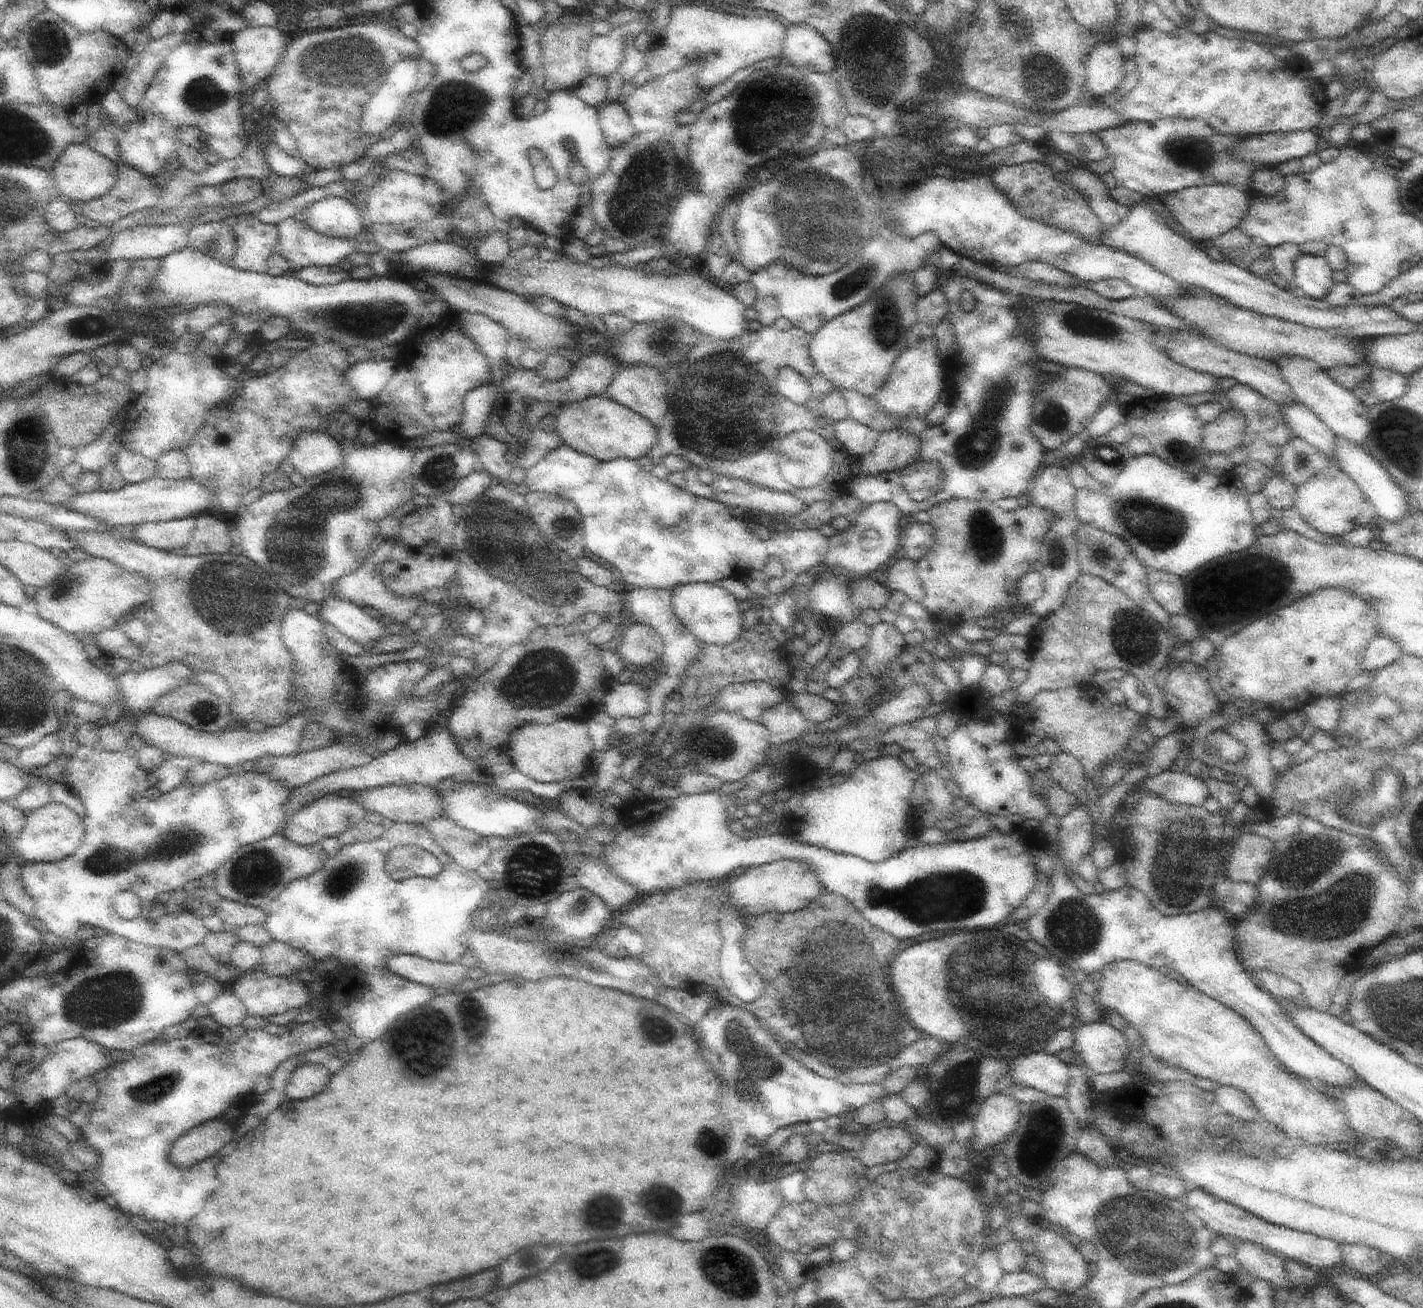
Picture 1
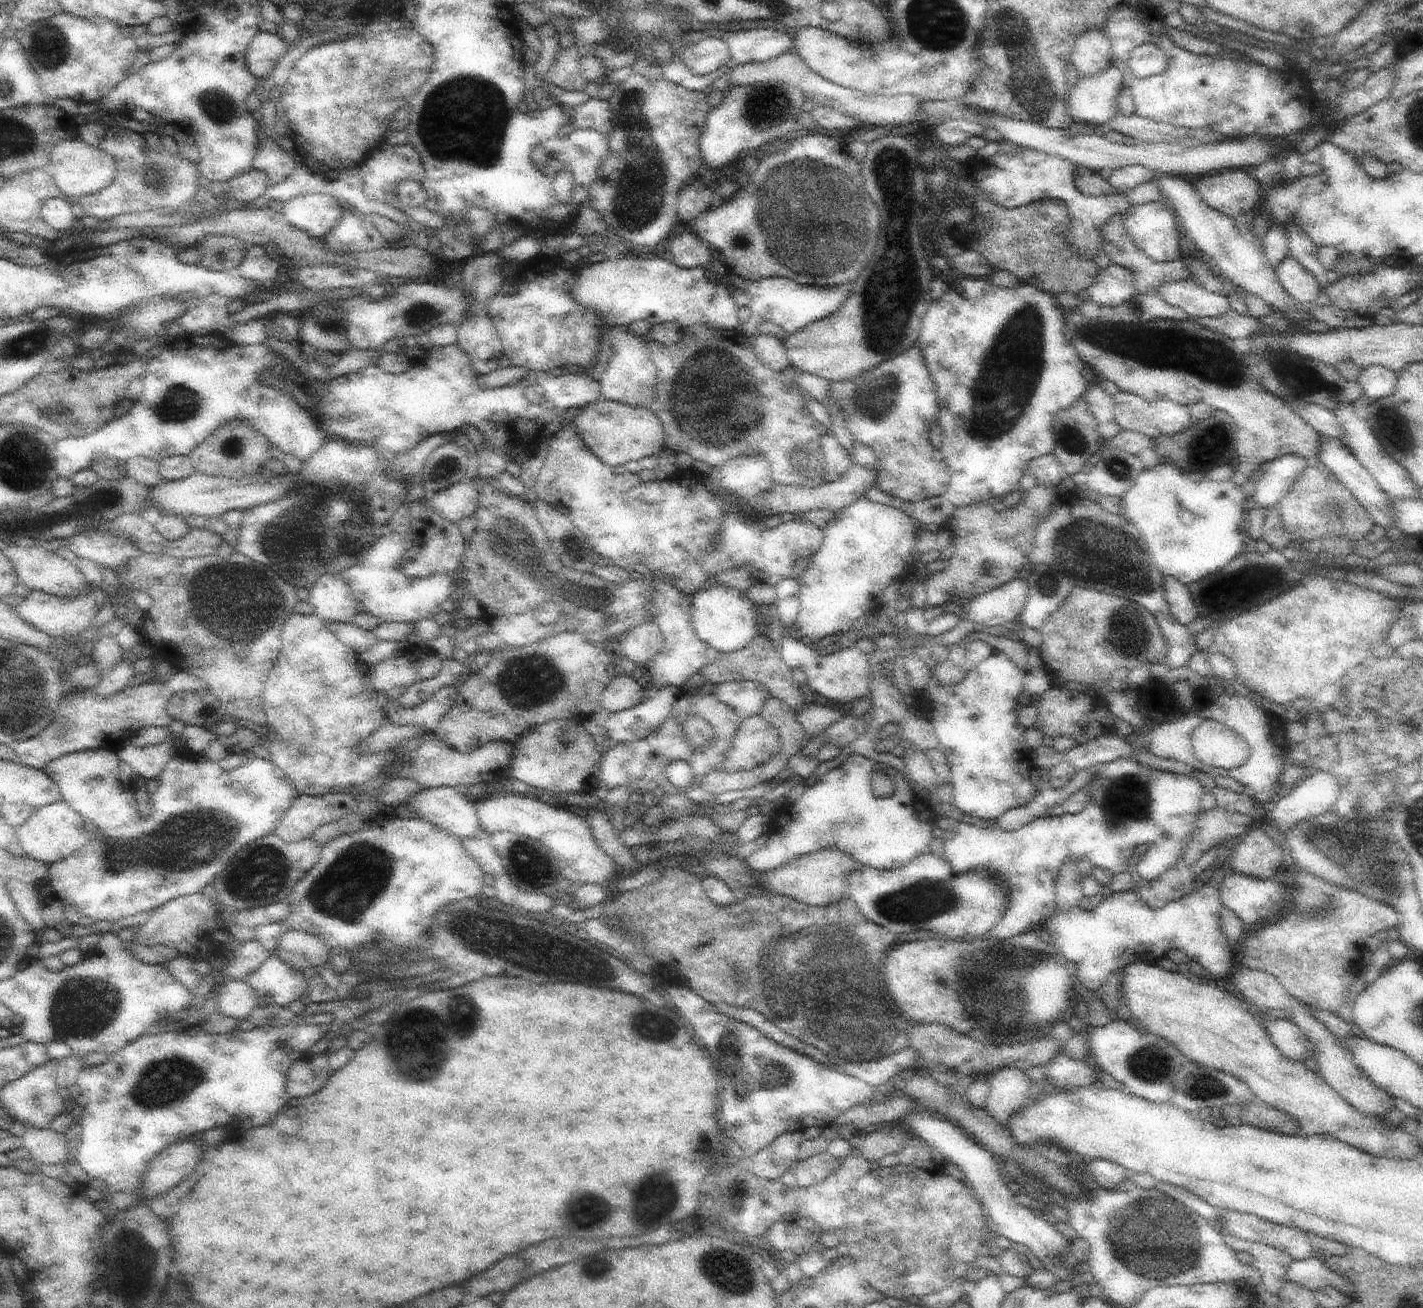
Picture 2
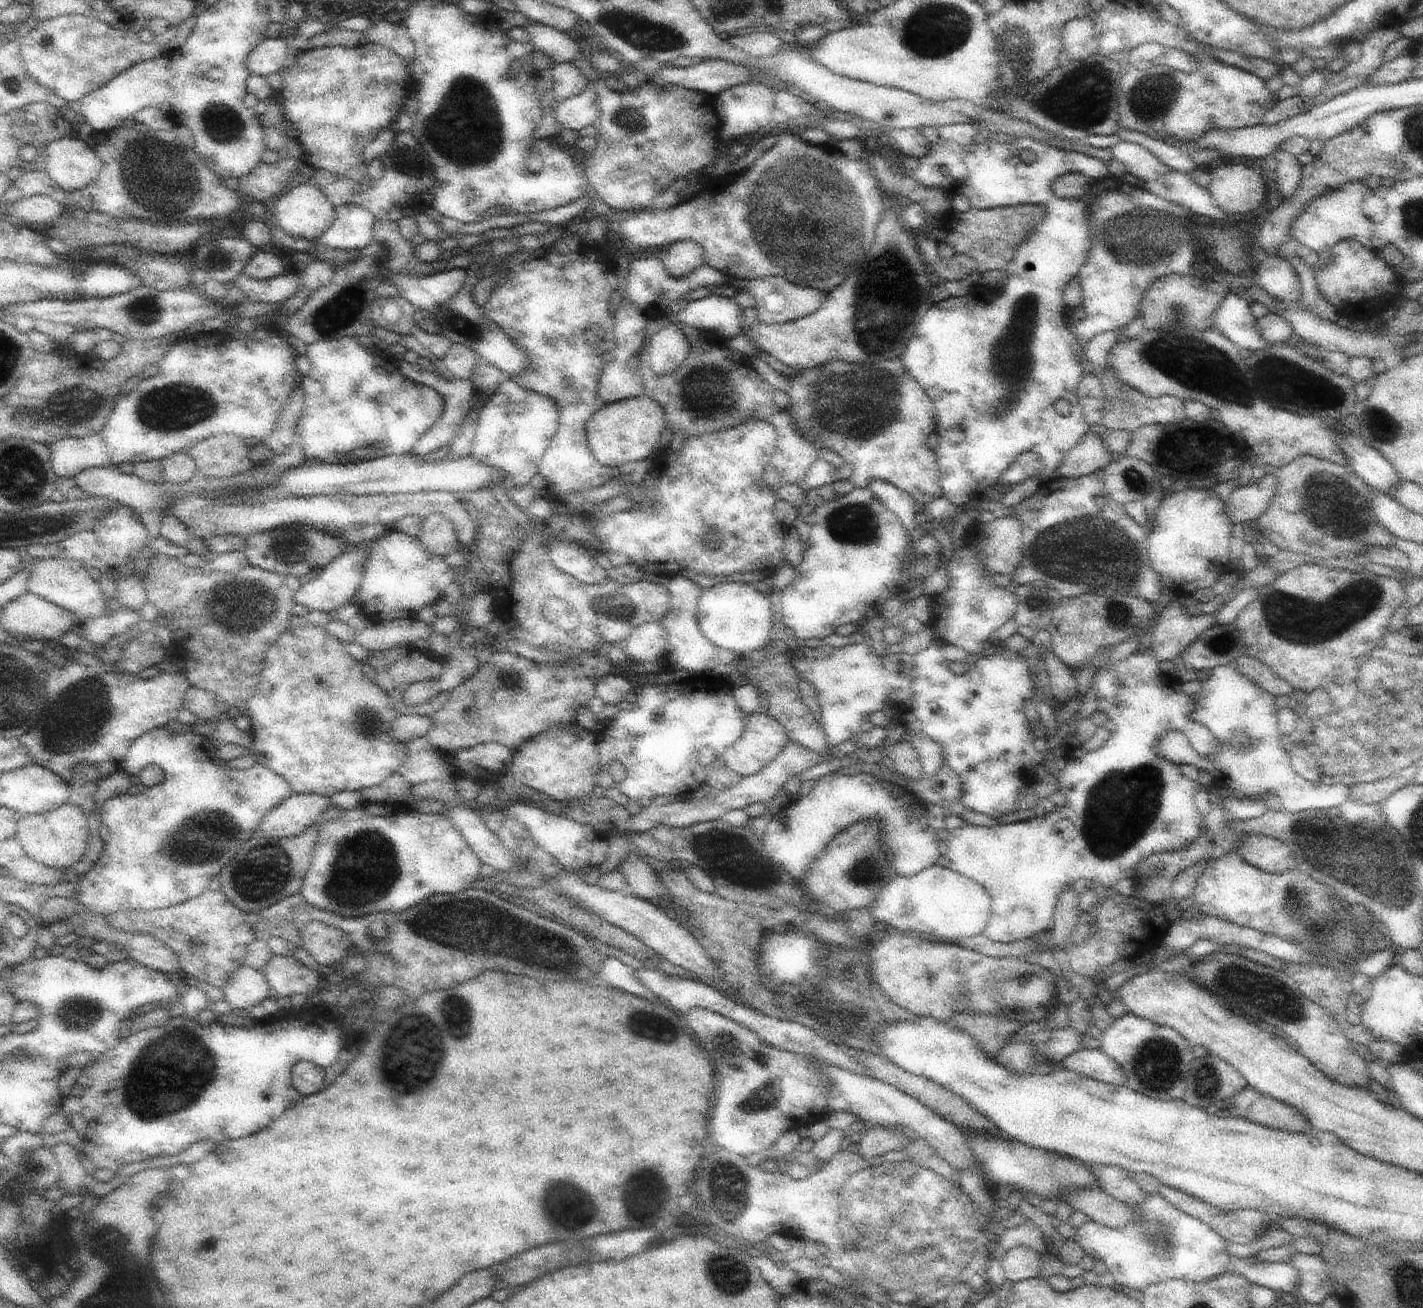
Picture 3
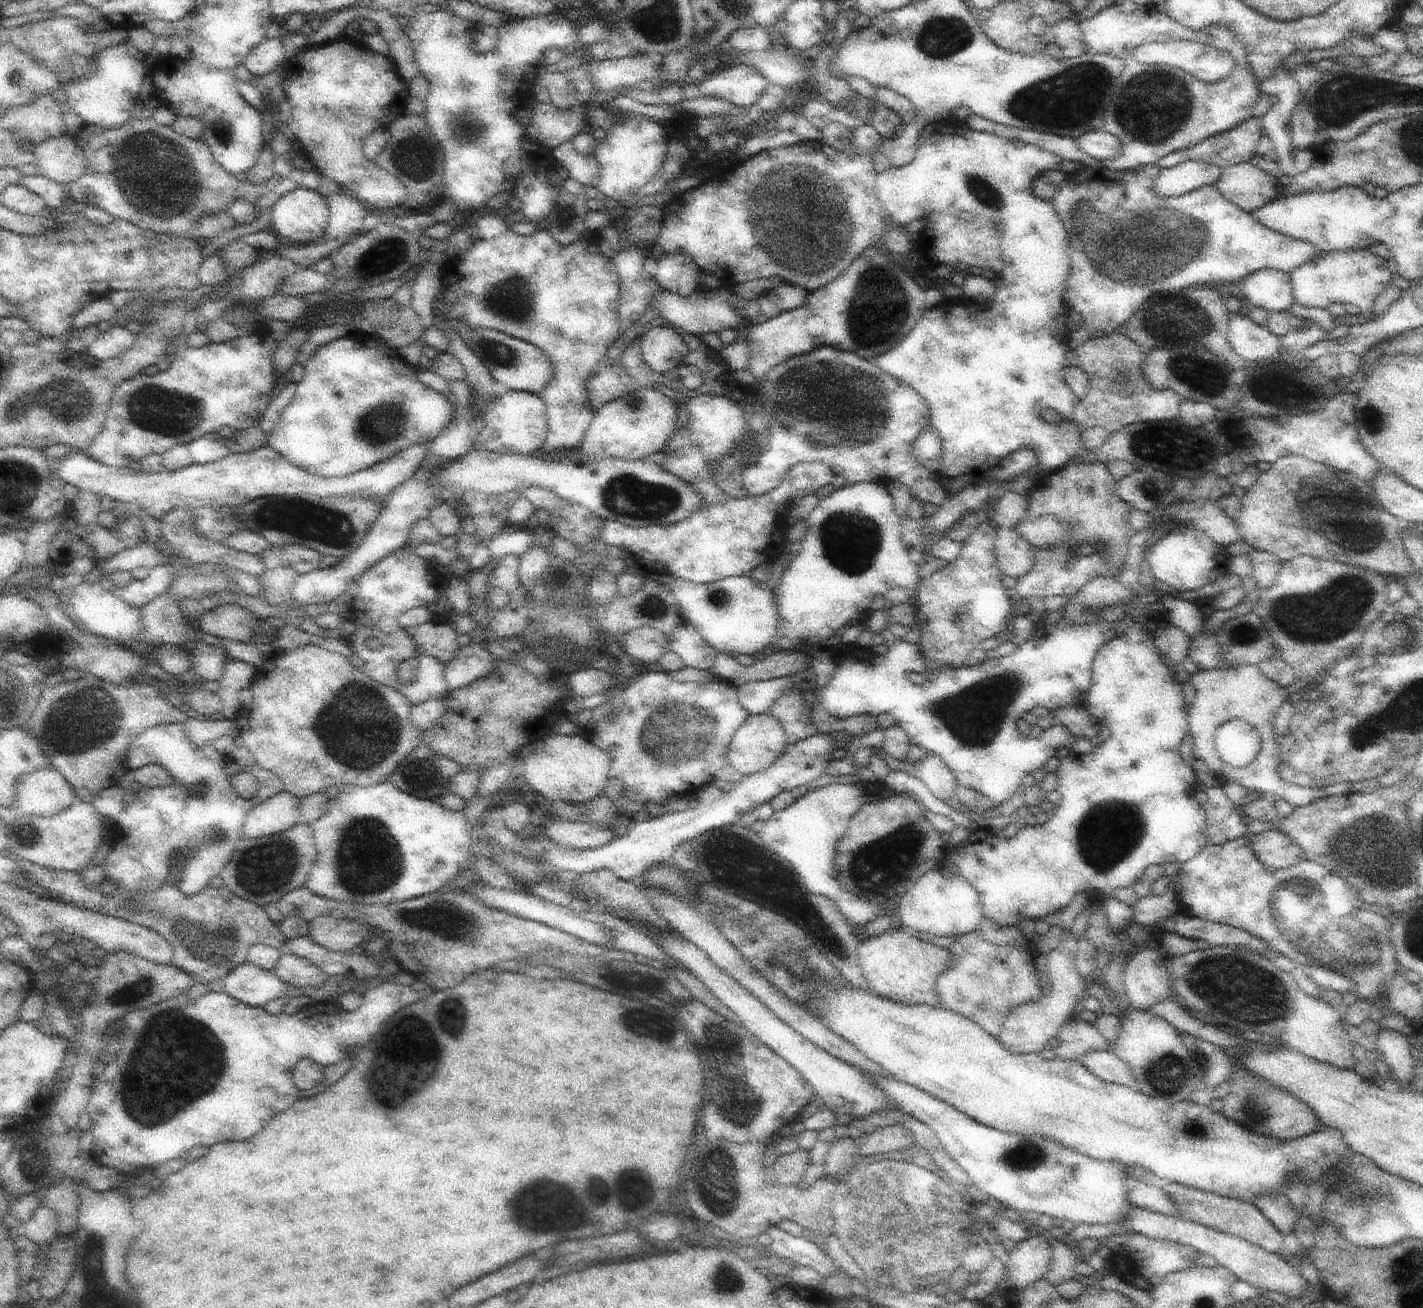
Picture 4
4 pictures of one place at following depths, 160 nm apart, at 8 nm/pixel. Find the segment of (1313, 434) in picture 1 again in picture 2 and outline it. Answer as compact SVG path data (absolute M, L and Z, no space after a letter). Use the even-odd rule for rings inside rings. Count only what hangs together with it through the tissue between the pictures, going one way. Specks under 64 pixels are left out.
M1320 435L1321 449L1319 450L1319 460L1324 466L1328 467L1329 472L1347 488L1352 491L1354 496L1362 503L1366 510L1372 515L1375 524L1383 526L1386 530L1395 526L1393 513L1387 492L1384 492L1380 485L1374 480L1374 477L1368 472L1368 469L1352 454L1352 451L1336 437L1327 437Z

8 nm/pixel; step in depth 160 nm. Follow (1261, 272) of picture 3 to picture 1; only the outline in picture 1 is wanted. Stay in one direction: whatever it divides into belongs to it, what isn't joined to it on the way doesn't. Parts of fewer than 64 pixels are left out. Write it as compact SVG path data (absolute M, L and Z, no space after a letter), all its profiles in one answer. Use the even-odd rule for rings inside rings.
M1302 253L1295 262L1295 284L1299 293L1326 299L1334 284L1334 269L1324 255Z

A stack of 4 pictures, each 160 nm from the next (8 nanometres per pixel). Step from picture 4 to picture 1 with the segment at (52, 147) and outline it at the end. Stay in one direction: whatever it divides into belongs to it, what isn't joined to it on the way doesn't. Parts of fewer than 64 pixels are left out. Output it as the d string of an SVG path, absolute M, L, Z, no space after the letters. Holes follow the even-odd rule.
M86 143L67 146L55 166L55 179L61 196L69 202L83 204L108 194L116 186L120 172L117 163L94 151Z

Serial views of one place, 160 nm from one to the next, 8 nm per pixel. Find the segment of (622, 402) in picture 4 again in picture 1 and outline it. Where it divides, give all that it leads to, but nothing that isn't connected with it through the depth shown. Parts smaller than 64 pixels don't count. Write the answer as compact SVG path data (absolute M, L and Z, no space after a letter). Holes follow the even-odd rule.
M592 395L566 403L556 415L562 442L600 462L619 458L638 460L649 454L659 437L659 431L647 418L605 395Z

